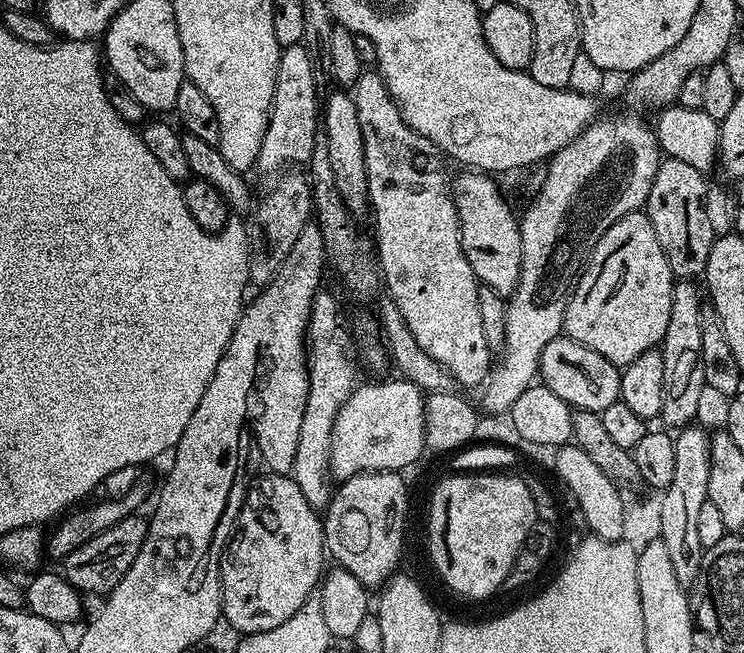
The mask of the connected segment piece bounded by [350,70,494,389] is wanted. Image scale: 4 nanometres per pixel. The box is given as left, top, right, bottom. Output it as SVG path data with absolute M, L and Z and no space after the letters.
M361 71L350 95L354 106L358 106L358 122L362 122L364 131L368 202L372 224L376 227L374 252L382 269L387 295L398 306L402 318L406 318L410 334L418 338L418 346L422 346L430 358L438 361L455 378L461 389L472 388L475 384L476 387L483 385L494 363L494 354L486 346L486 337L482 331L482 314L478 311L481 287L462 250L458 210L452 201L449 181L444 181L440 172L423 172L416 168L412 161L412 148L404 141L413 139L414 133L402 118L379 71Z

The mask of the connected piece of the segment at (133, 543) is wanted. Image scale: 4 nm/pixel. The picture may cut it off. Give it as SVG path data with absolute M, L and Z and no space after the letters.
M133 514L122 518L122 522L114 522L110 530L102 530L98 538L90 538L86 546L78 546L74 554L70 554L62 561L62 575L64 579L76 587L81 594L93 592L94 595L103 597L114 590L118 582L134 566L134 558L138 558L138 550L142 550L142 542L148 533L148 520Z

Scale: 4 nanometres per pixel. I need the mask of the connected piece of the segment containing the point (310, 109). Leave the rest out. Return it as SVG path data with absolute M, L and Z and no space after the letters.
M303 43L283 49L278 62L272 113L268 115L262 150L256 160L259 171L280 174L287 169L284 168L287 164L307 165L314 150L314 138L322 124L322 100L316 95L318 89L314 82L314 70L310 67L310 54L306 54Z

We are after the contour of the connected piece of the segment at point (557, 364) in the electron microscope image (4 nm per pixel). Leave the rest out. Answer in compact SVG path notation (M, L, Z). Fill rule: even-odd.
M561 334L550 342L550 346L546 346L546 350L542 350L538 376L570 408L599 414L606 410L606 406L620 399L620 373L621 369L602 358L598 350L590 350L590 346L582 346L582 342Z

